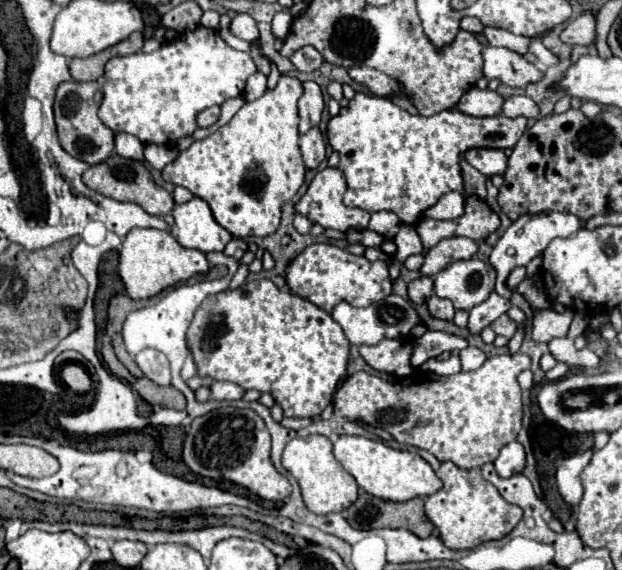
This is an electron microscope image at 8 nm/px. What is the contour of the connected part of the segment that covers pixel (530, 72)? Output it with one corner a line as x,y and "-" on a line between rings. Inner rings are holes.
487,46
483,48
483,60
483,74
487,80
497,78
511,88
525,88
527,84
541,80
541,72
533,64
529,64
521,54
507,48

